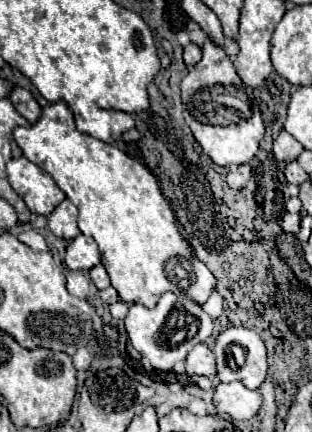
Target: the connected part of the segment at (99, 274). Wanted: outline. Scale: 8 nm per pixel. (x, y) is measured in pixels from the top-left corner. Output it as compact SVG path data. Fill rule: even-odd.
M96 265L96 267L90 271L90 279L94 281L94 285L96 285L98 289L106 289L106 287L110 287L110 277L108 277L104 265Z

